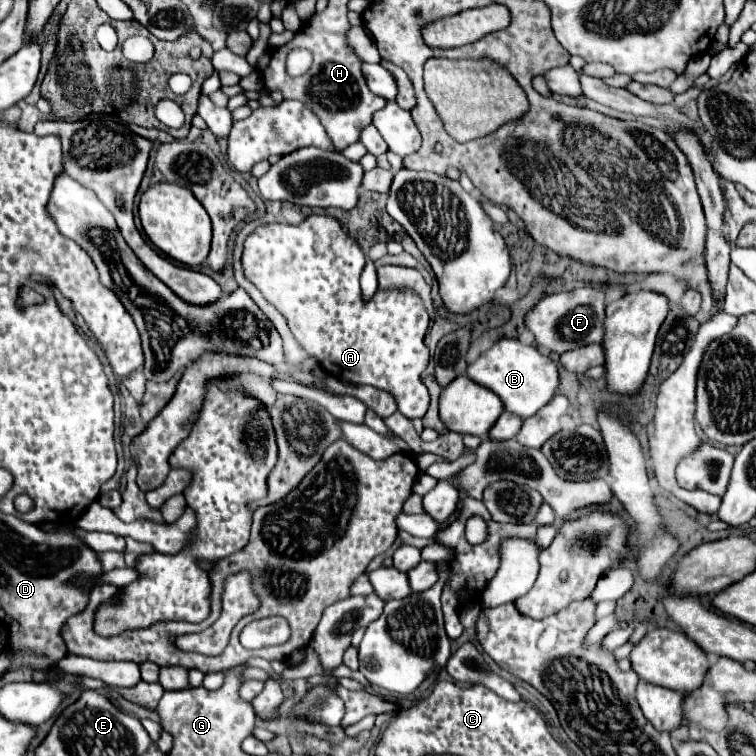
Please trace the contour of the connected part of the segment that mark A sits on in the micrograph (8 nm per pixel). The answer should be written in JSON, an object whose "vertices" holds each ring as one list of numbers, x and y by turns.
{"vertices":[[309,216,299,226,259,226,245,240,243,268,245,276,285,316,295,340,319,360,327,374,385,390,393,394,401,414,423,418,429,408,429,392,421,382,421,372,429,364,423,342,429,326,427,310,417,294,399,290,379,290,363,304,359,276,365,254,335,218]]}

